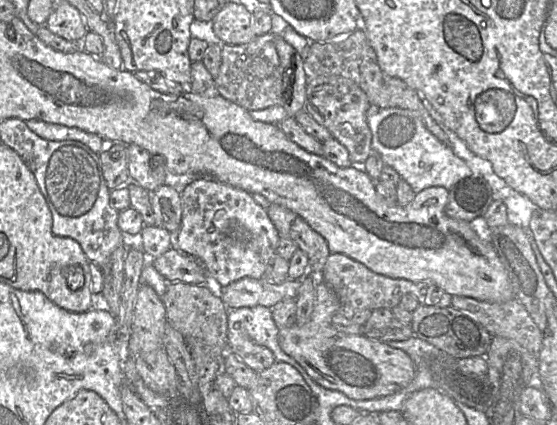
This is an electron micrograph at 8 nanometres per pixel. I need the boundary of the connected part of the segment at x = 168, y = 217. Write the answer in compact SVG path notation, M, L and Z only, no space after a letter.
M165 184L152 192L151 204L156 225L167 231L179 231L182 220L182 202L179 187Z

